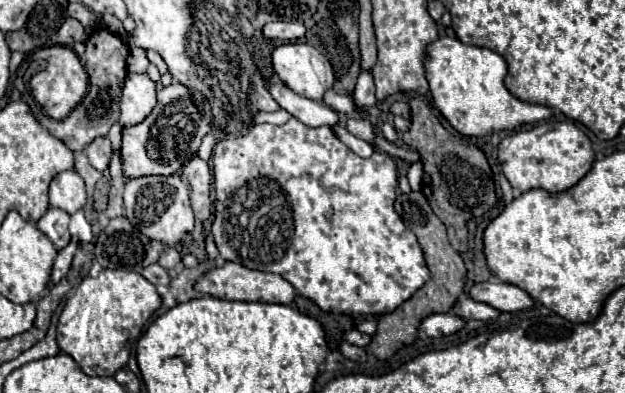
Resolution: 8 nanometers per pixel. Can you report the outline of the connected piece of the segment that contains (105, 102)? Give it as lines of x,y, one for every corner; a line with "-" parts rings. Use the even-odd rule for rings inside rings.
98,27
90,39
86,41
86,51
84,55
80,55
80,61
90,77
90,89
86,93
86,97
82,99
82,103
64,119
64,121
54,121
52,117
42,115
42,107
38,105
38,101
34,101
34,97
28,93
28,89
24,87
24,83
20,79
16,79
16,87
22,93
22,99
30,105
32,113
36,115
36,119
60,141
66,143
66,147
70,147
72,151
76,149
84,149
90,141
94,141
100,135
106,135
110,125
114,121
118,121
120,117
120,109
118,109
118,101
120,101
120,91
122,91
122,83
126,77
126,57
128,57
128,47
122,43
120,37
116,37
114,33
110,33
108,29

